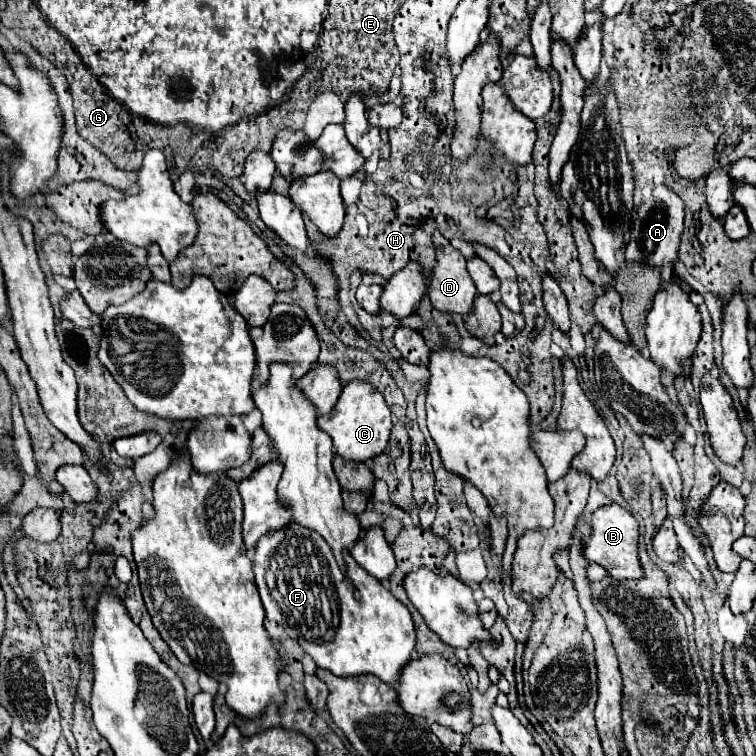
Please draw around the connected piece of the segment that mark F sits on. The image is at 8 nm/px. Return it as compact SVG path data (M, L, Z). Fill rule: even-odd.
M293 522L281 528L281 532L273 532L273 536L261 536L261 540L257 540L253 560L255 582L267 612L267 620L283 626L287 636L299 642L319 668L327 668L335 676L375 674L391 686L397 684L401 668L415 652L415 626L407 606L401 604L381 584L395 570L395 556L389 542L385 540L381 526L371 526L369 530L363 530L361 540L357 540L357 544L351 548L351 554L345 552L345 572L341 572L329 544L325 544L325 540L317 532L313 532L311 528L301 528ZM355 590L360 594L358 600L353 596Z

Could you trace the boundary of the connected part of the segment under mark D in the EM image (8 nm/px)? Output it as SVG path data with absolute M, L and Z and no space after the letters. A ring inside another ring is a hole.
M439 232L433 234L433 244L435 244L435 250L437 250L437 264L435 264L435 268L431 270L431 276L429 276L427 296L429 296L429 300L431 300L435 310L467 316L473 310L477 288L475 288L471 276L467 274L465 256L459 250L455 250L451 246L451 242L447 238L443 238Z

